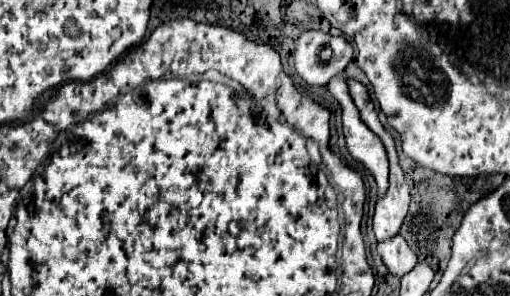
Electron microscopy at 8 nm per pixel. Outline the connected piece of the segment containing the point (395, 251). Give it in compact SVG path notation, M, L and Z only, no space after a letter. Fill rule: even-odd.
M401 234L379 242L377 252L393 276L403 276L417 264L415 252L409 248L407 240Z

